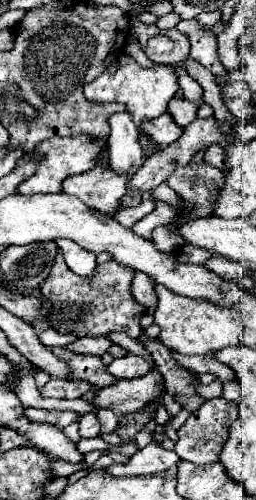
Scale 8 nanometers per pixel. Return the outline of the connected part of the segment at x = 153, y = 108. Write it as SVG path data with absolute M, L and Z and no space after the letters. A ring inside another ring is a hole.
M120 54L96 80L84 84L84 96L92 102L124 102L138 126L144 118L156 118L164 114L170 98L178 90L180 86L178 86L178 74L174 66L160 64L160 66L144 68L128 54Z

